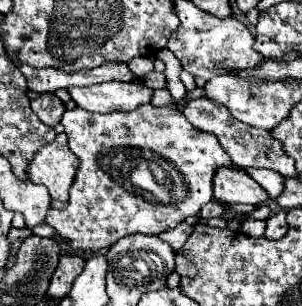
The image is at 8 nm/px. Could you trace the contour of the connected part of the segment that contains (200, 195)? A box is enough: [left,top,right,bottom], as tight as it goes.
[45,103,235,255]

